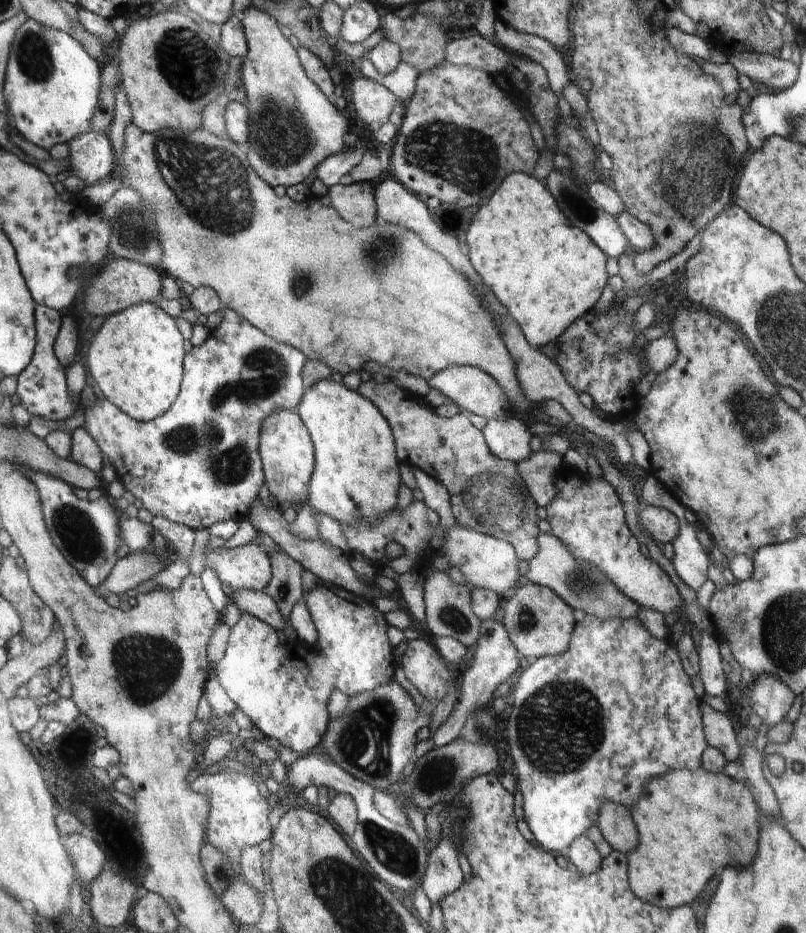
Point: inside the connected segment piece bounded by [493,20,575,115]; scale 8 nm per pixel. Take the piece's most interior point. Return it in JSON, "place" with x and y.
{"place":[538,49]}

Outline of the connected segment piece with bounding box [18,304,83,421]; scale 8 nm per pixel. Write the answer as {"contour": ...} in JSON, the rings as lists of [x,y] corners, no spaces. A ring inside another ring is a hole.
{"contour":[[[38,304],[39,344],[32,364],[21,374],[18,386],[21,402],[32,415],[43,416],[55,421],[70,418],[77,408],[83,405],[80,401],[76,404],[70,396],[71,392],[67,385],[64,368],[57,355],[56,343],[60,336],[62,314],[61,310]]]}

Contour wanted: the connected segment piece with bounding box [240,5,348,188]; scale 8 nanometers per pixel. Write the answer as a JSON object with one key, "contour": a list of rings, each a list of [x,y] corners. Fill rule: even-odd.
{"contour":[[[251,5],[240,19],[249,46],[242,74],[248,96],[246,106],[252,106],[252,126],[256,126],[248,158],[252,158],[256,174],[273,187],[300,184],[322,160],[344,150],[348,124],[328,102],[327,95],[308,78],[299,54],[280,32],[274,17]],[[304,110],[318,110],[312,124],[304,120]]]}

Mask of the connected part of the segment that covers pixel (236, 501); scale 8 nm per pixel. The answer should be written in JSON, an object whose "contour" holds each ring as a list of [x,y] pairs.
{"contour":[[[222,308],[220,311],[224,311],[224,319],[220,326],[210,331],[204,342],[199,346],[194,346],[186,354],[186,360],[184,360],[184,380],[182,380],[182,390],[180,390],[180,402],[176,402],[176,406],[172,406],[172,410],[167,410],[166,413],[160,415],[160,418],[156,417],[154,421],[138,422],[131,415],[127,415],[124,411],[121,411],[119,407],[116,408],[114,404],[110,404],[108,400],[97,399],[91,407],[83,406],[83,427],[97,444],[103,460],[109,462],[115,468],[118,480],[125,486],[125,490],[130,490],[152,516],[160,515],[172,522],[187,526],[196,532],[208,528],[214,522],[222,522],[222,520],[236,520],[240,522],[250,518],[252,505],[256,502],[258,492],[260,492],[260,488],[264,484],[264,466],[263,462],[260,462],[261,454],[259,450],[261,427],[265,420],[277,410],[291,410],[297,413],[297,409],[305,396],[305,391],[308,389],[306,382],[304,382],[304,370],[302,370],[304,364],[306,364],[306,360],[308,360],[304,356],[304,352],[300,352],[298,348],[292,348],[292,346],[278,342],[270,335],[264,334],[264,331],[261,331],[259,327],[252,326],[251,322],[242,318],[242,316],[232,309]]]}

